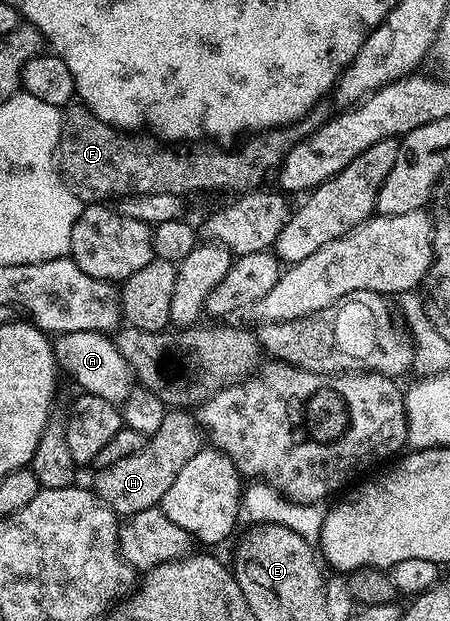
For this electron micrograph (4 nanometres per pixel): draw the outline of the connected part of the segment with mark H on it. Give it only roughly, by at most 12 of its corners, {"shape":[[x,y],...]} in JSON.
{"shape":[[170,408],[143,451],[97,469],[91,488],[125,519],[158,508],[203,430]]}

